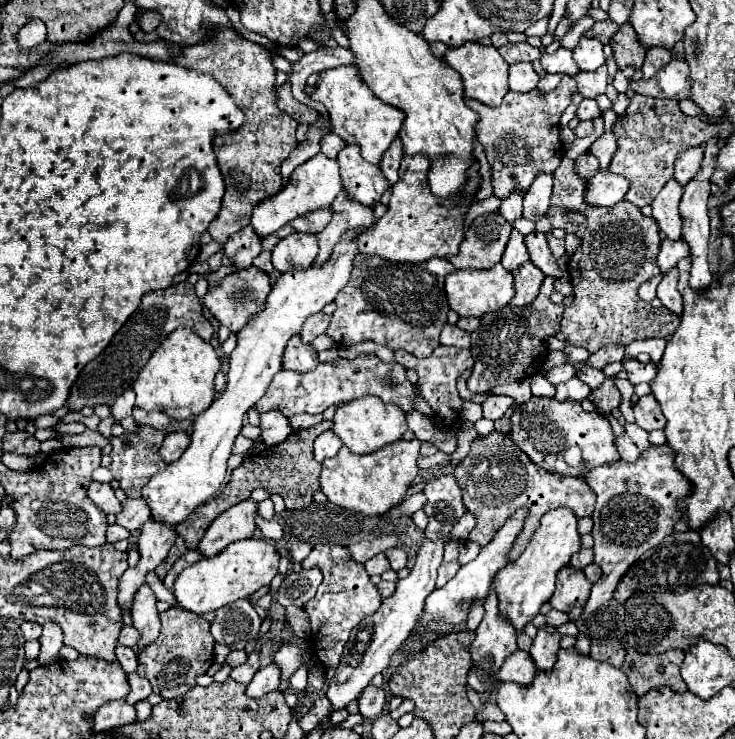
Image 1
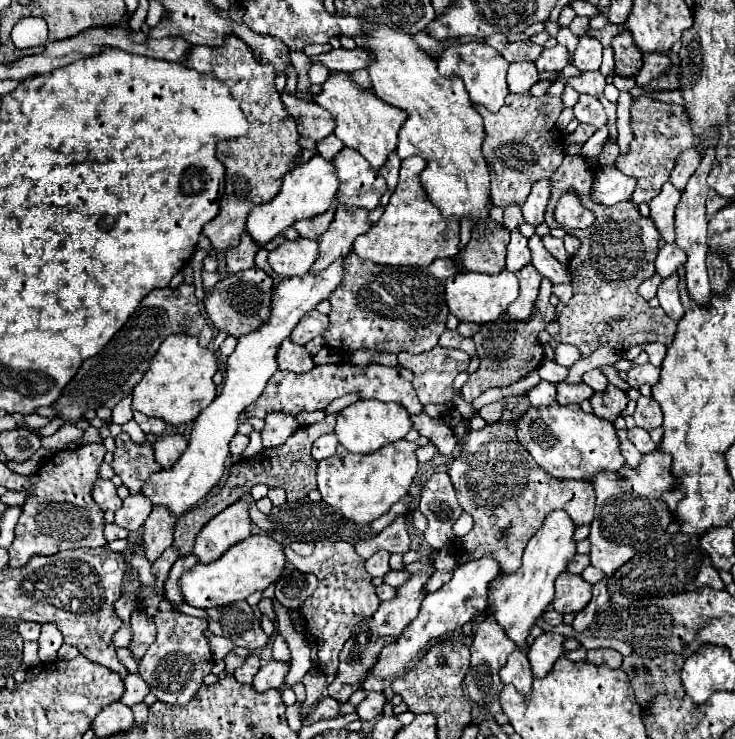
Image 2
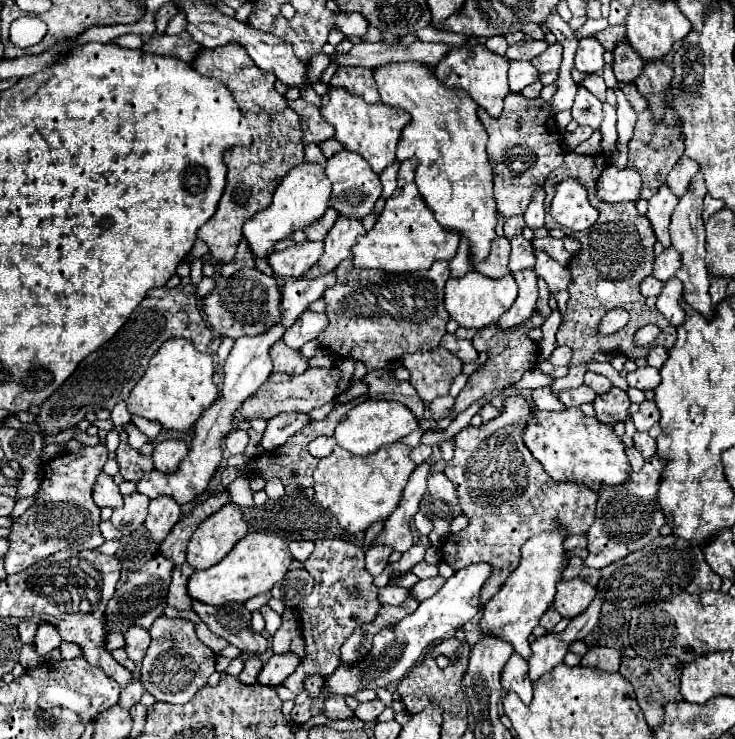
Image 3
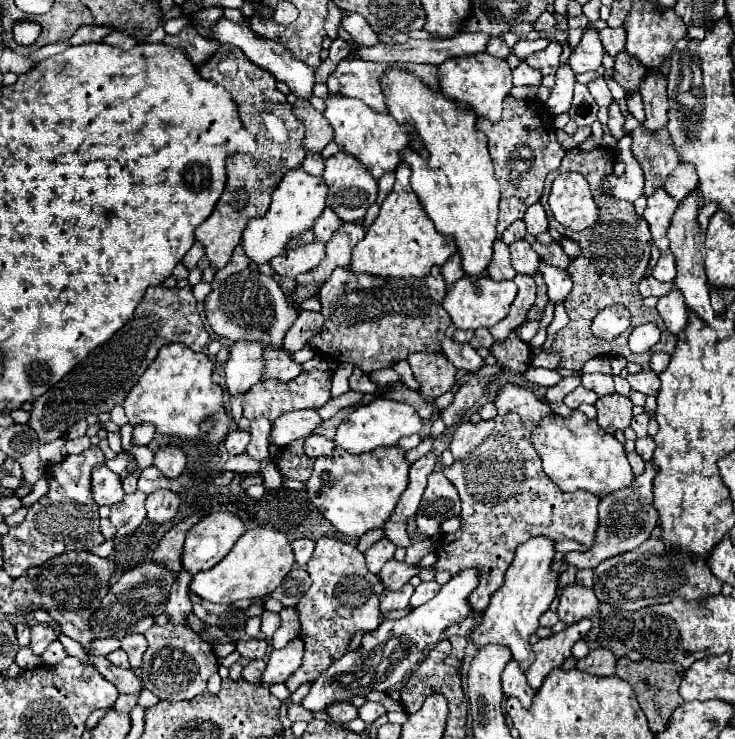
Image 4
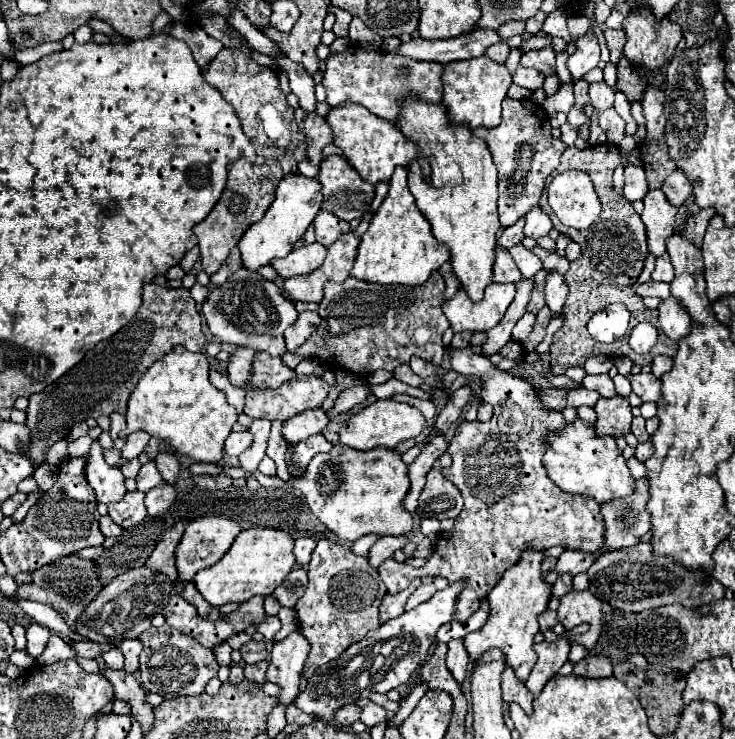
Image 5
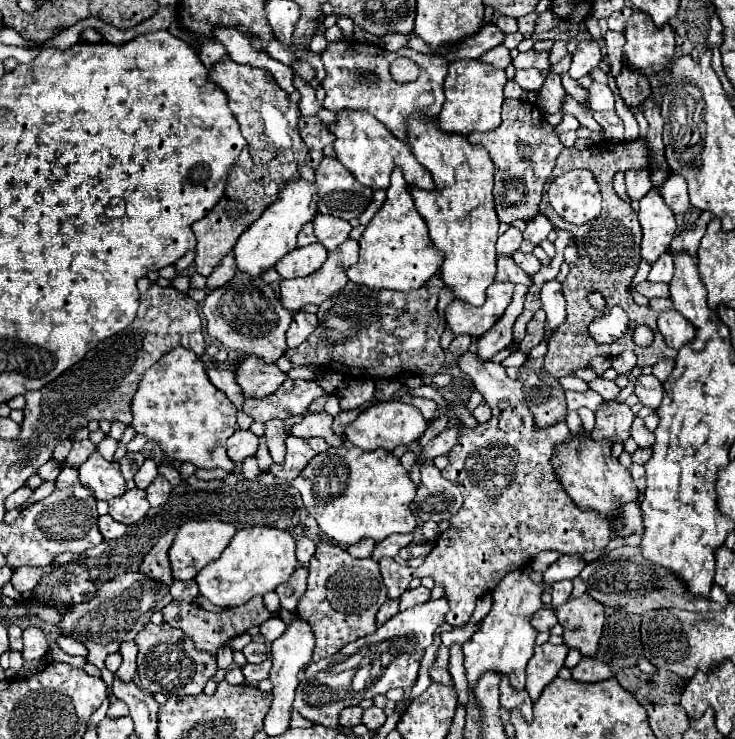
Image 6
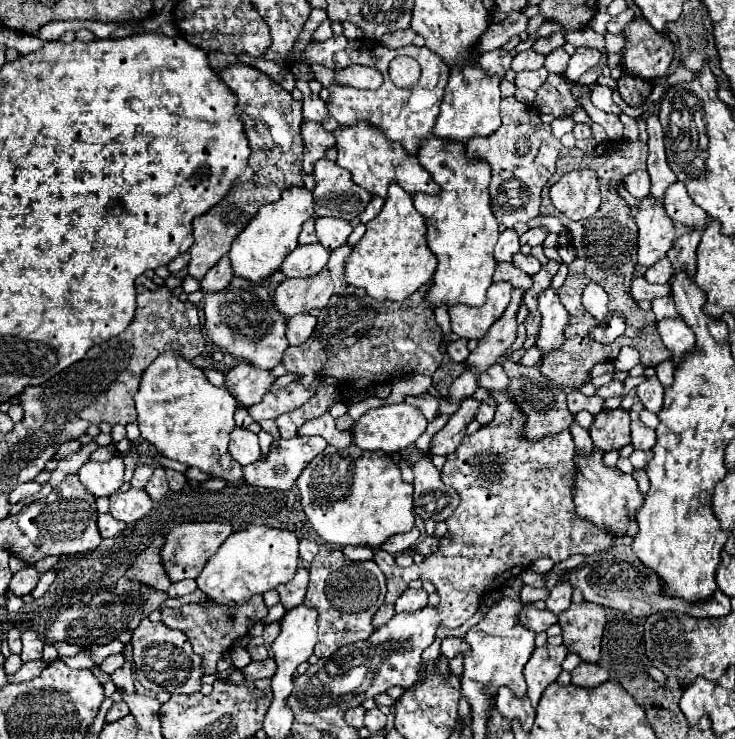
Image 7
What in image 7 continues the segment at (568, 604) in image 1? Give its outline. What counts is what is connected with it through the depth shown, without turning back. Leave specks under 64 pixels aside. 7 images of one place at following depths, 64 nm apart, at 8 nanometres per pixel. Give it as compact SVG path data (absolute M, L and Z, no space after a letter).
M582 602L572 604L558 616L562 638L570 652L576 652L584 662L598 662L600 640L606 624L604 606Z

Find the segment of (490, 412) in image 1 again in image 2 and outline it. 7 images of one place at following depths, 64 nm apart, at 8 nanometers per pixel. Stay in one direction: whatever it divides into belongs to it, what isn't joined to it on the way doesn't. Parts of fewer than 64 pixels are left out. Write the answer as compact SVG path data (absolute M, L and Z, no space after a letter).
M502 398L502 400L494 402L494 404L486 404L486 406L482 406L478 414L480 414L488 424L494 424L494 422L500 420L504 408L506 408L506 398Z

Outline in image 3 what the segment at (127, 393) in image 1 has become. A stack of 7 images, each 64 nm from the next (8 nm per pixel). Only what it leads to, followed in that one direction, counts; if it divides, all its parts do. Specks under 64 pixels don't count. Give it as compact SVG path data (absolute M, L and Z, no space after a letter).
M118 402L114 406L114 410L112 410L112 422L116 426L124 426L124 424L130 422L130 412L126 410L126 402Z

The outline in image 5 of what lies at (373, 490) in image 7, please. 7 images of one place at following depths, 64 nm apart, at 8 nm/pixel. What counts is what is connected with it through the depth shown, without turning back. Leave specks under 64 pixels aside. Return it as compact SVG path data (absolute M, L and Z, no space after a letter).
M342 444L334 446L328 454L316 456L302 478L291 478L283 482L278 476L269 477L256 470L251 474L260 485L268 489L295 488L306 496L310 510L322 520L328 530L338 538L354 542L366 534L380 536L402 536L412 530L412 516L404 512L402 500L408 494L408 466L402 462L396 450L374 448L360 452Z

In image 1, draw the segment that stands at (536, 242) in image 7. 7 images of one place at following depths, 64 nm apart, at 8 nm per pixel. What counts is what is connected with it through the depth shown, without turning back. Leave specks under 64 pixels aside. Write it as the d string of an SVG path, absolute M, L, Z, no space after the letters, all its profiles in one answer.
M540 172L534 178L528 192L524 194L524 218L536 222L542 218L550 208L550 194L552 194L552 174Z

